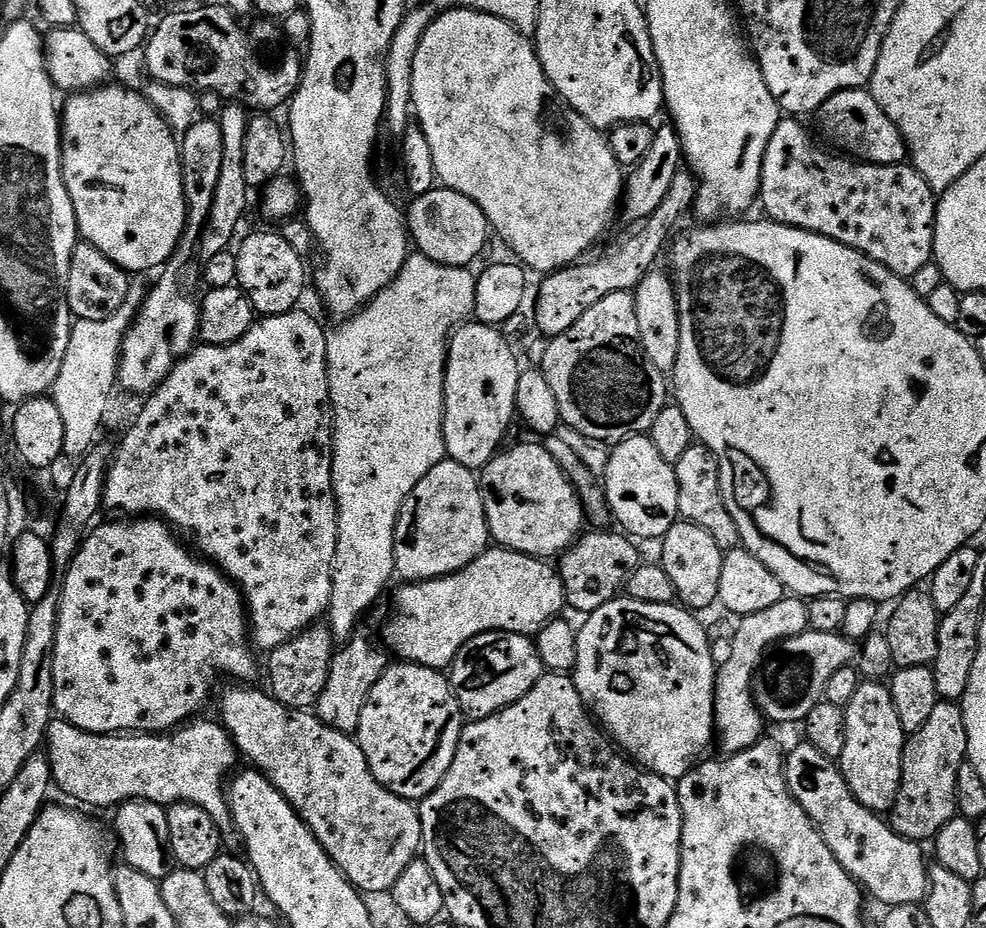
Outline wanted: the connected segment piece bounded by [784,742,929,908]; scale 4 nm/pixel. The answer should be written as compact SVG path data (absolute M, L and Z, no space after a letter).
M801 742L793 752L787 753L784 777L790 794L800 803L810 822L822 834L822 842L830 846L830 854L846 870L865 893L868 892L888 908L907 904L919 905L928 894L929 865L924 864L924 852L912 840L899 836L884 821L883 815L871 812L846 786L846 778L835 760L826 758L822 750Z

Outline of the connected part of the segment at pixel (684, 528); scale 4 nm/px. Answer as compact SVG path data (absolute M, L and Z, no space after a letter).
M680 520L662 538L664 544L664 560L662 566L666 574L670 574L670 582L674 582L679 603L689 610L708 608L719 601L718 578L722 578L723 550L702 530L702 526L694 526L689 520Z

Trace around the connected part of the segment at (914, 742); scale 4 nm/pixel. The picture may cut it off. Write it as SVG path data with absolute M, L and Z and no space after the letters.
M942 702L934 706L926 726L911 733L904 745L904 777L894 808L900 812L916 812L920 819L920 832L928 838L935 838L938 830L957 815L956 775L966 763L967 751L964 709L956 702Z

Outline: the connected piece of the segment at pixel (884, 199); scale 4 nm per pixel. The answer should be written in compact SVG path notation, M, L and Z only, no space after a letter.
M796 118L781 119L770 138L770 146L766 146L758 200L761 205L764 203L768 211L765 212L767 219L778 224L788 224L792 228L817 232L834 242L850 246L874 262L886 266L896 276L911 278L918 270L933 263L938 200L924 173L916 171L907 163L869 164L831 151L823 152L812 145L807 130L800 124L803 123Z

